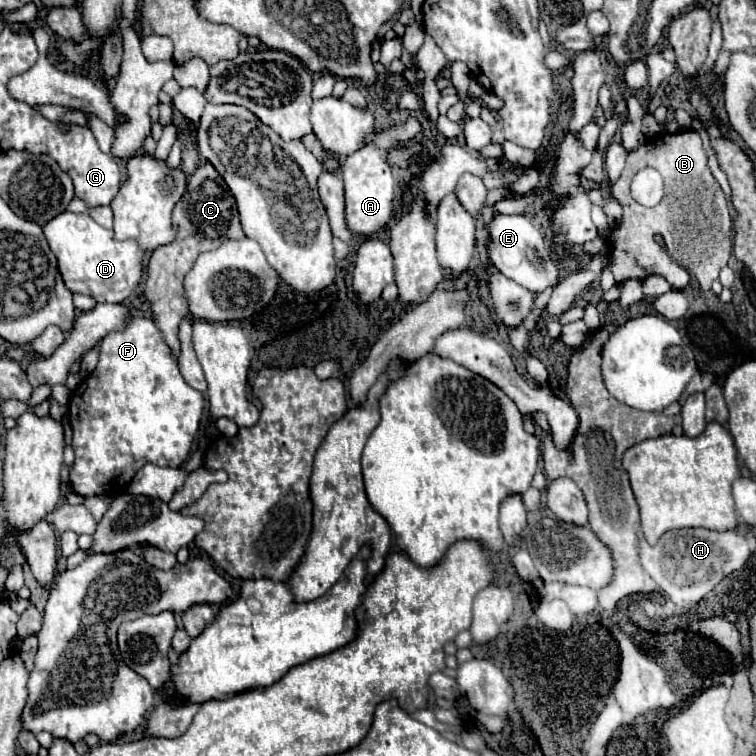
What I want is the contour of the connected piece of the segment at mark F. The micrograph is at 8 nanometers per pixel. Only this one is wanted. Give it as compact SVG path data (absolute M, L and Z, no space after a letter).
M132 318L124 330L114 330L106 334L100 342L100 360L96 370L82 380L82 384L72 392L70 398L70 424L74 430L74 468L70 470L72 490L84 498L88 496L116 496L126 492L136 472L152 462L158 466L182 466L192 450L196 434L200 430L204 414L204 396L190 388L176 360L172 358L168 346L164 344L152 318Z

